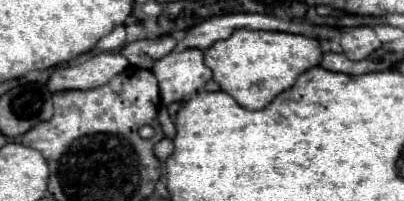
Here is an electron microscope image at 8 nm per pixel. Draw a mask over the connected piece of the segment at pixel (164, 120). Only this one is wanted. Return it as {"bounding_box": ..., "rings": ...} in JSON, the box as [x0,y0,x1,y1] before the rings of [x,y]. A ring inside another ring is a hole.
{"bounding_box":[158,106,176,138],"rings":[[[162,106],[158,112],[158,121],[163,133],[166,134],[166,138],[174,138],[174,136],[176,136],[176,124],[174,124],[174,120],[168,116],[168,111],[165,106]]]}

